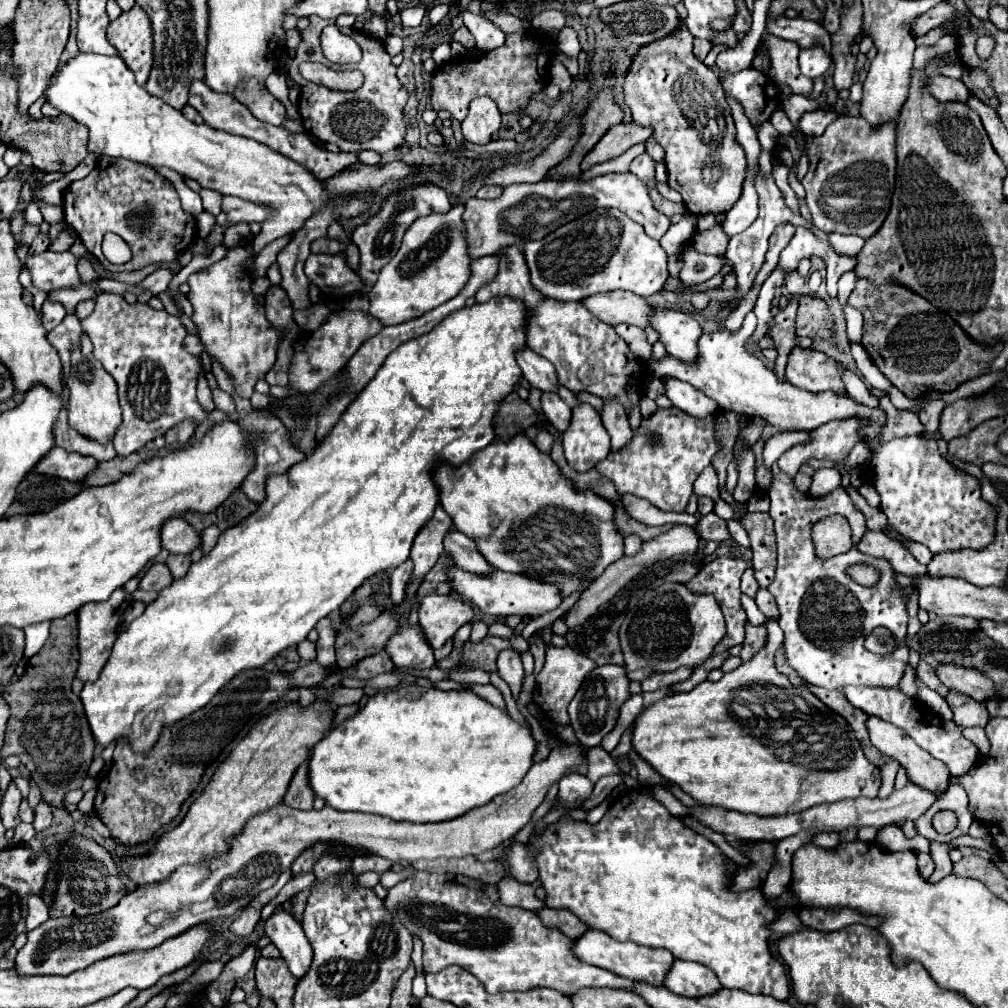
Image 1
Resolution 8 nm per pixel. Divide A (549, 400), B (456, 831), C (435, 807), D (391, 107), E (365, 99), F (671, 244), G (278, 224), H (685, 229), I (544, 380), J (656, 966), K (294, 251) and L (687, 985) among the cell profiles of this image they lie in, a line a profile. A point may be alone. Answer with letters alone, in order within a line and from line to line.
A
B
C
D E
F H
G
I
J
K
L

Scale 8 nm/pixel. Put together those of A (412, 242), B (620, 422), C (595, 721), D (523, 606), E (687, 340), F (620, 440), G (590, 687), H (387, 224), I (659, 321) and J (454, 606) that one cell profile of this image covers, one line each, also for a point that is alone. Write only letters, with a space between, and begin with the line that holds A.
A
B F
C G
D
E I
H
J

